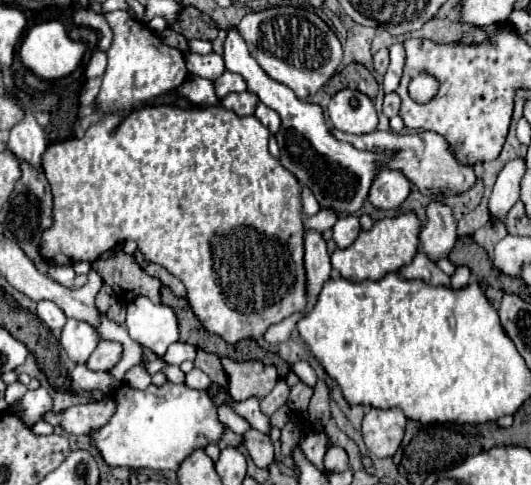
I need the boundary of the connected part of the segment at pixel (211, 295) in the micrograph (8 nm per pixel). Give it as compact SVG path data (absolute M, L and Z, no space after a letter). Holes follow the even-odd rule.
M138 107L124 115L124 121L114 131L108 131L108 127L98 127L100 123L94 123L86 129L84 137L72 137L66 141L50 143L42 155L42 167L46 173L46 179L52 187L54 207L52 207L52 225L44 229L42 241L40 241L40 255L46 259L46 263L54 265L72 265L76 261L88 261L92 263L102 253L118 245L120 241L134 239L140 247L140 253L146 261L158 263L164 269L168 269L172 275L176 275L186 291L188 291L188 303L200 323L206 331L220 335L228 343L236 343L240 339L258 337L264 335L266 329L274 323L280 323L282 319L290 317L292 313L304 313L308 305L308 287L306 287L306 269L304 269L304 209L302 209L302 197L300 197L300 183L298 179L282 167L278 159L274 159L268 151L268 137L270 131L258 123L256 117L238 117L232 111L218 107L206 107L206 109L178 109L178 107ZM234 229L238 229L238 247L212 247L214 237L230 235Z

